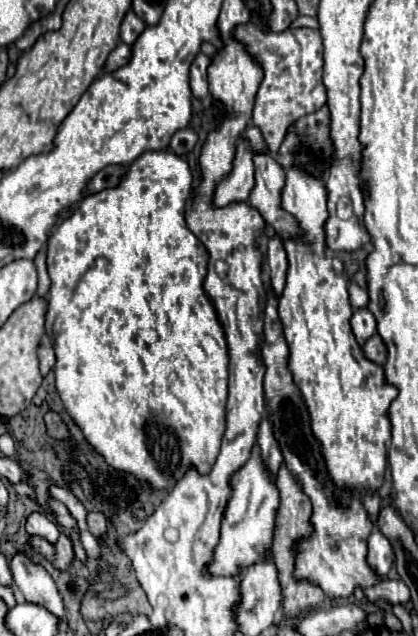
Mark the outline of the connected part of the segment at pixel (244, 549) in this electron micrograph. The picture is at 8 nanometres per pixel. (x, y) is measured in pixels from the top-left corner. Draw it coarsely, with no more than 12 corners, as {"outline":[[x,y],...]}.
{"outline":[[256,446],[232,476],[208,572],[232,576],[272,546],[278,488]]}

